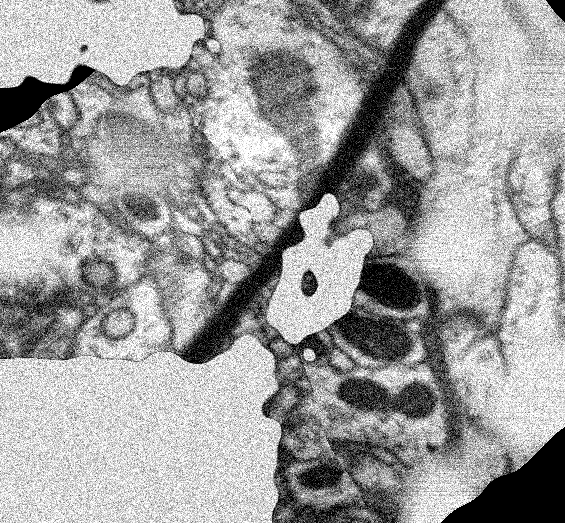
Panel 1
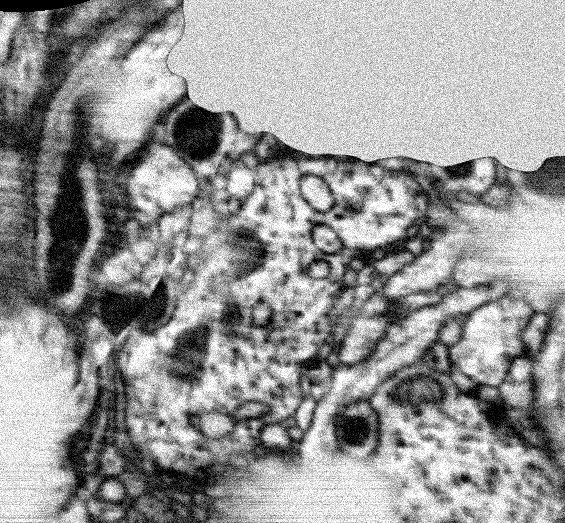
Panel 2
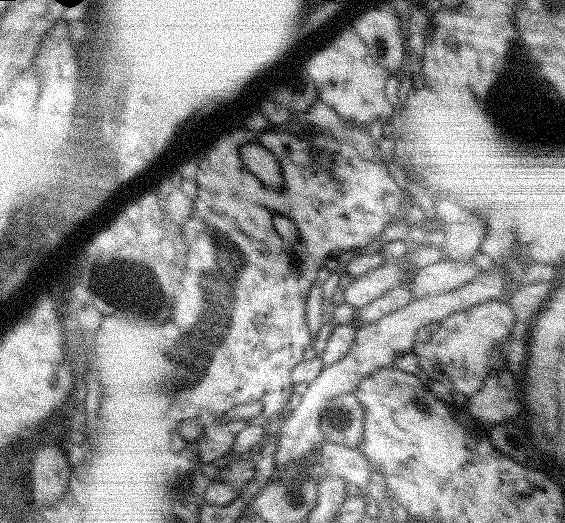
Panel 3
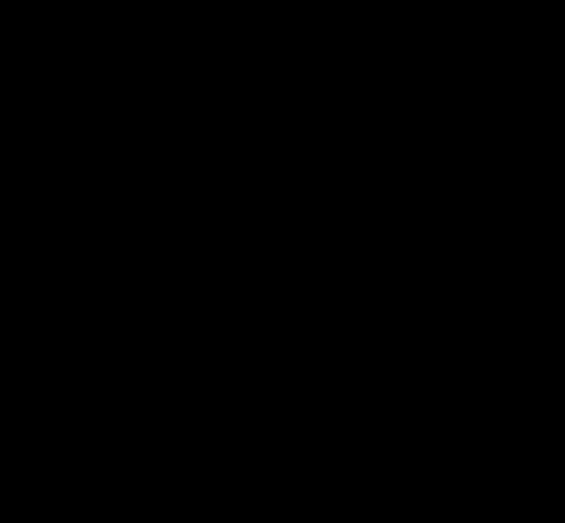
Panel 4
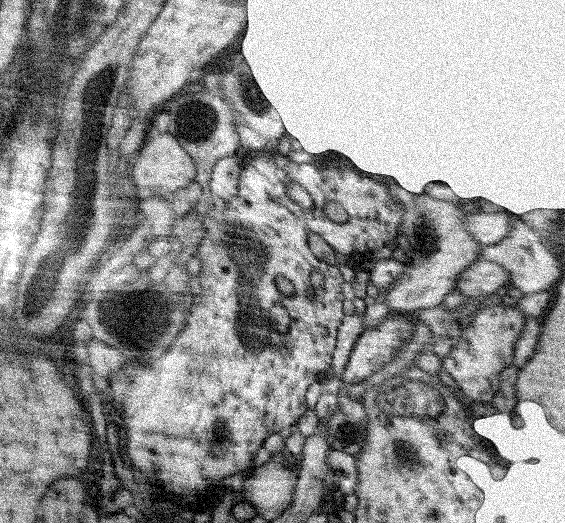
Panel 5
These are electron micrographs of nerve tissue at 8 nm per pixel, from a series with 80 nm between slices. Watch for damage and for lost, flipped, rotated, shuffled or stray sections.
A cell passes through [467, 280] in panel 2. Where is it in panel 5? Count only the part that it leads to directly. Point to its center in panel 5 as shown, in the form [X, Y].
[486, 278]

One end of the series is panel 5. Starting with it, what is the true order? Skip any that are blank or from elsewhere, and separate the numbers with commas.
5, 2, 3, 1

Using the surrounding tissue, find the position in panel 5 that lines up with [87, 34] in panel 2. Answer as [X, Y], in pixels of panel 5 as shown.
[100, 20]

